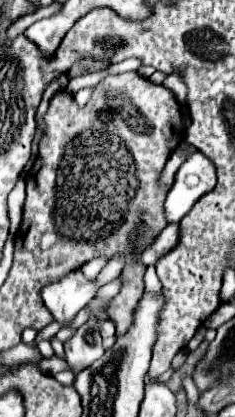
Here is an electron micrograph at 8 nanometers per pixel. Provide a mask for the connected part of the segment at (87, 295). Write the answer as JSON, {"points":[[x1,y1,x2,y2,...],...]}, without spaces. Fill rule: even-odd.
{"points":[[80,269,66,273,62,279,42,287,44,305,52,311,54,319,64,323,90,303,96,295,96,281,84,277]]}

